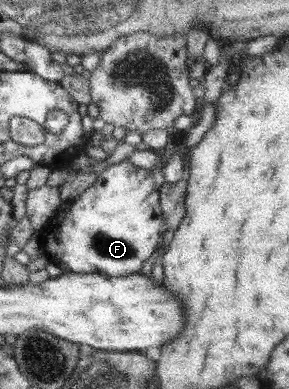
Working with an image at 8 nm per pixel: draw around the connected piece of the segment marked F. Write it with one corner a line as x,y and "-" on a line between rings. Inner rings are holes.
128,159
107,167
98,174
90,188
74,200
66,201
61,208
59,216
52,218
49,224
39,231
40,241
53,262
59,264
64,271
77,274
120,277
140,273
143,264
159,248
161,233
167,228
160,188
157,188
151,170
139,168

